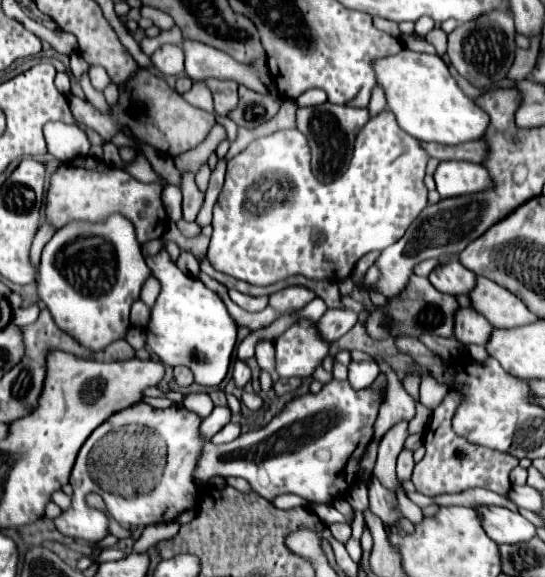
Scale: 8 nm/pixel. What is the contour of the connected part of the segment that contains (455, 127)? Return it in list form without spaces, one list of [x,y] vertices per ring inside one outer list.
[[[405,48],[403,54],[375,62],[375,72],[377,84],[385,88],[387,106],[395,114],[399,128],[413,138],[455,146],[479,140],[485,134],[489,114],[459,88],[457,80],[447,70],[447,64],[437,54],[421,54]]]

